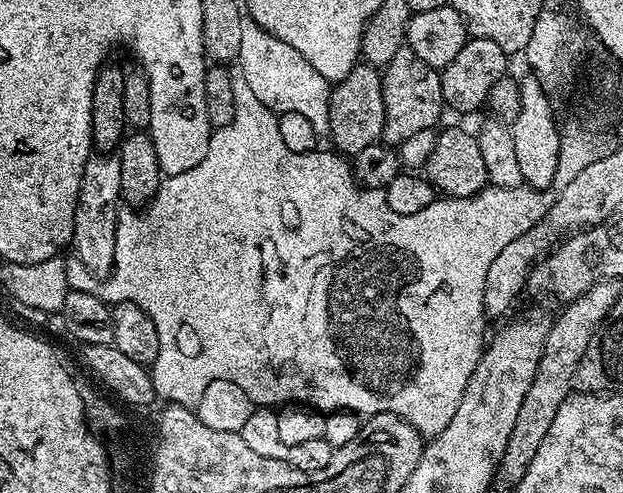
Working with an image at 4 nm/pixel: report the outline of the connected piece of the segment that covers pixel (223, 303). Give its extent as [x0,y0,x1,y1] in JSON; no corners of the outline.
[98,68,553,436]

